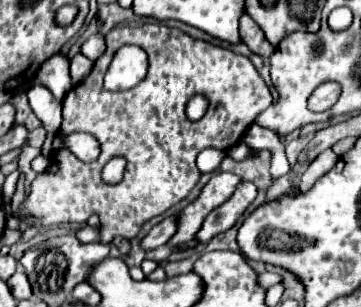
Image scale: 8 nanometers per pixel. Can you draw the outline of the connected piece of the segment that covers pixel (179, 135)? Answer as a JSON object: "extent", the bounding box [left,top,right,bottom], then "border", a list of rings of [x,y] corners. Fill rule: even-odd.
{"extent":[20,23,272,243],"border":[[[146,23],[142,27],[114,27],[106,35],[106,41],[108,41],[106,51],[94,63],[92,73],[88,75],[88,81],[84,81],[76,87],[76,97],[64,99],[64,111],[62,111],[62,115],[64,115],[62,133],[64,135],[74,133],[74,131],[90,133],[98,139],[102,153],[94,163],[82,163],[68,151],[58,151],[56,165],[60,167],[60,171],[56,175],[42,173],[34,179],[32,191],[24,201],[20,221],[24,223],[28,219],[28,215],[32,215],[36,219],[36,225],[48,227],[48,225],[56,225],[56,223],[64,223],[64,221],[82,223],[90,215],[98,213],[100,225],[102,225],[100,241],[112,243],[112,239],[118,235],[124,239],[134,239],[148,219],[158,217],[164,211],[168,211],[172,205],[180,203],[194,189],[194,185],[200,179],[200,171],[196,169],[196,155],[210,147],[224,151],[224,149],[230,149],[232,145],[236,145],[242,139],[244,129],[248,129],[248,125],[252,125],[254,119],[272,105],[272,95],[270,95],[268,85],[258,75],[256,67],[252,65],[252,61],[248,57],[202,39],[194,39],[194,37],[190,37],[178,29],[170,29],[166,25]],[[122,45],[142,47],[148,53],[150,67],[148,67],[148,75],[134,89],[130,89],[126,93],[110,93],[102,87],[102,79],[104,79],[104,73],[106,73],[114,53]],[[194,95],[204,95],[210,101],[206,115],[196,123],[188,121],[184,115],[186,103]],[[114,155],[122,155],[126,159],[124,179],[118,185],[106,185],[102,181],[100,173],[102,173],[102,167],[108,163],[108,159],[112,159]]]}

